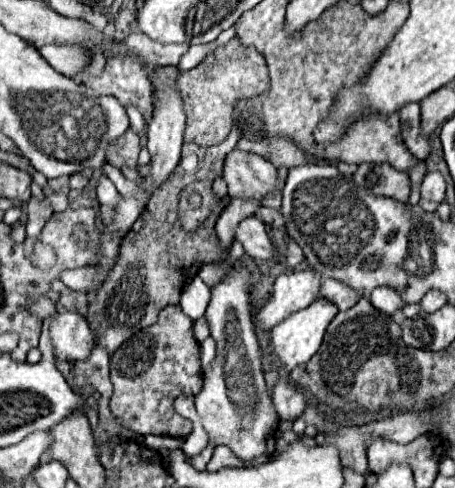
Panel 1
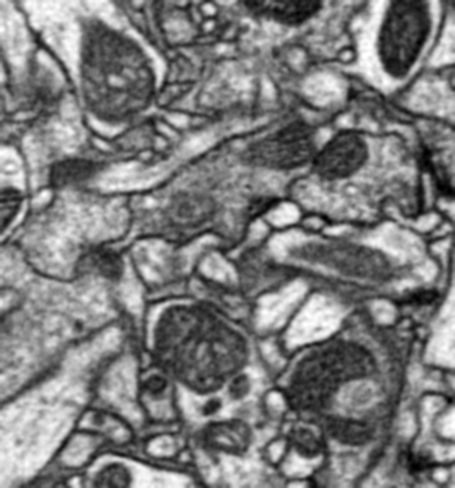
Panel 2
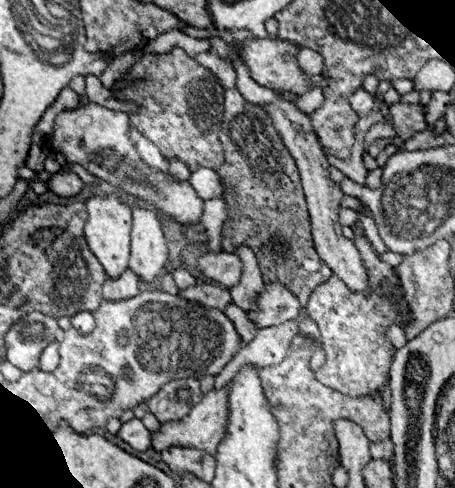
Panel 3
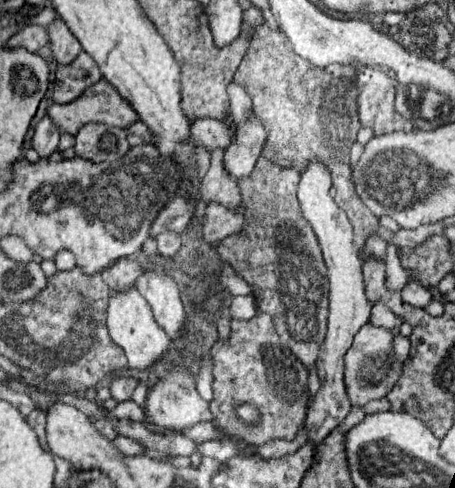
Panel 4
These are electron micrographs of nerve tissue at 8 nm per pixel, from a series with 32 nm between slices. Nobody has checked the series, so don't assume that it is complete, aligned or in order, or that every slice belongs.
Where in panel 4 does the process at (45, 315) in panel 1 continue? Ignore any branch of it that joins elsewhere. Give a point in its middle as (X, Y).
(401, 349)

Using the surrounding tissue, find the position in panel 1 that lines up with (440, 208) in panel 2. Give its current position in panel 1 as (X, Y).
(182, 456)

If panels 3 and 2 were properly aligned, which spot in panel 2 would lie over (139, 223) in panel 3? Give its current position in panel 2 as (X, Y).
(305, 289)

